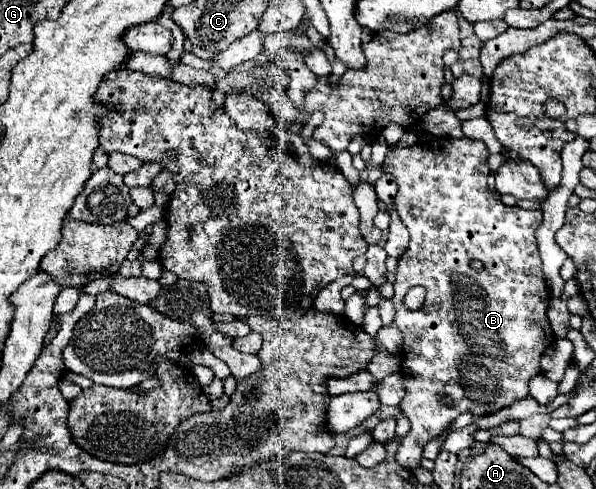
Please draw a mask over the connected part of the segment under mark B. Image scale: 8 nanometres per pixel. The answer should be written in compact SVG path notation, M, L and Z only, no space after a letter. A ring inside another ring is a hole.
M430 139L412 147L390 149L382 165L382 171L394 175L398 183L394 205L410 231L410 245L400 257L392 299L396 307L394 323L404 335L400 375L404 377L406 395L400 401L400 409L412 423L410 433L396 451L396 463L410 471L420 467L422 447L442 437L458 413L470 411L476 417L484 417L526 399L530 395L528 381L540 375L540 357L554 343L546 317L550 293L546 291L546 277L534 237L542 213L508 207L490 191L488 157L486 145L476 139ZM474 259L484 265L482 271L472 269L470 263ZM414 285L426 289L426 301L420 309L410 311L404 307L404 295ZM442 393L452 397L454 407L436 401Z

